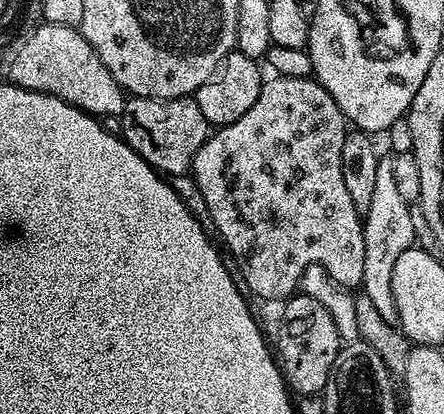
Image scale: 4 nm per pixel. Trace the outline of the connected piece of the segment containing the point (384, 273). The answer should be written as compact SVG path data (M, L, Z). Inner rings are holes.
M380 156L377 165L376 184L369 207L363 215L364 227L364 263L361 289L374 304L379 315L387 323L397 325L398 308L391 290L391 272L395 262L403 251L414 246L415 235L410 218L410 202L403 199L396 190L395 179L392 178L393 160L390 156Z

